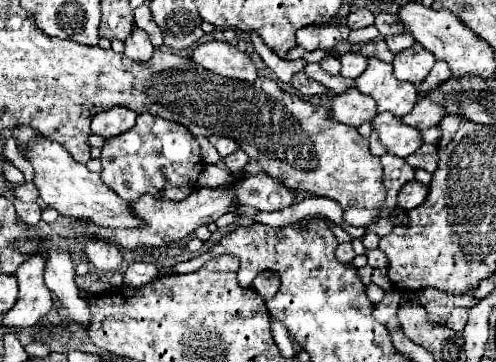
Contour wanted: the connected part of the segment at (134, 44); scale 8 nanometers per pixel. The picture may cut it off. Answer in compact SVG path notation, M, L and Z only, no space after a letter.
M134 28L132 36L126 40L126 52L124 54L132 60L146 62L152 58L152 52L154 52L154 46L150 44L150 38L144 34L144 30Z

